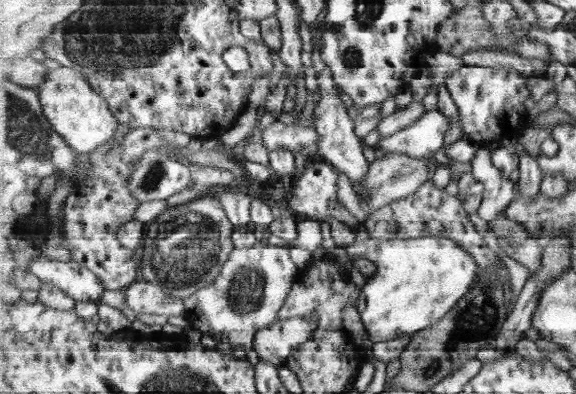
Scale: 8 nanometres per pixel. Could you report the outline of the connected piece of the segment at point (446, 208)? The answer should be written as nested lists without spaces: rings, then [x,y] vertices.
[[[433,178],[428,180],[414,195],[393,201],[384,210],[377,211],[365,221],[365,228],[369,237],[376,240],[419,239],[420,237],[450,238],[467,250],[481,268],[491,272],[491,268],[505,266],[502,261],[494,261],[496,255],[486,239],[478,233],[476,225],[470,221],[460,195],[448,195],[446,189],[436,187]]]

